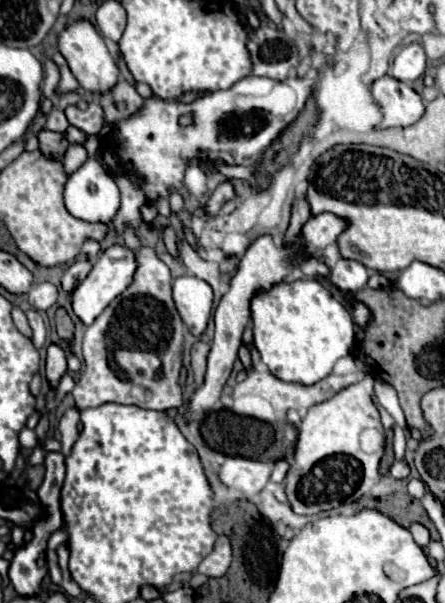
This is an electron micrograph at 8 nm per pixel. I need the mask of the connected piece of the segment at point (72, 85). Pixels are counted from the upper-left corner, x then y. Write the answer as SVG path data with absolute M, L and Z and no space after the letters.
M61 66L61 82L59 82L57 90L67 94L67 92L73 92L75 88L79 88L79 82L75 80L75 76L71 74L71 70L67 66Z

